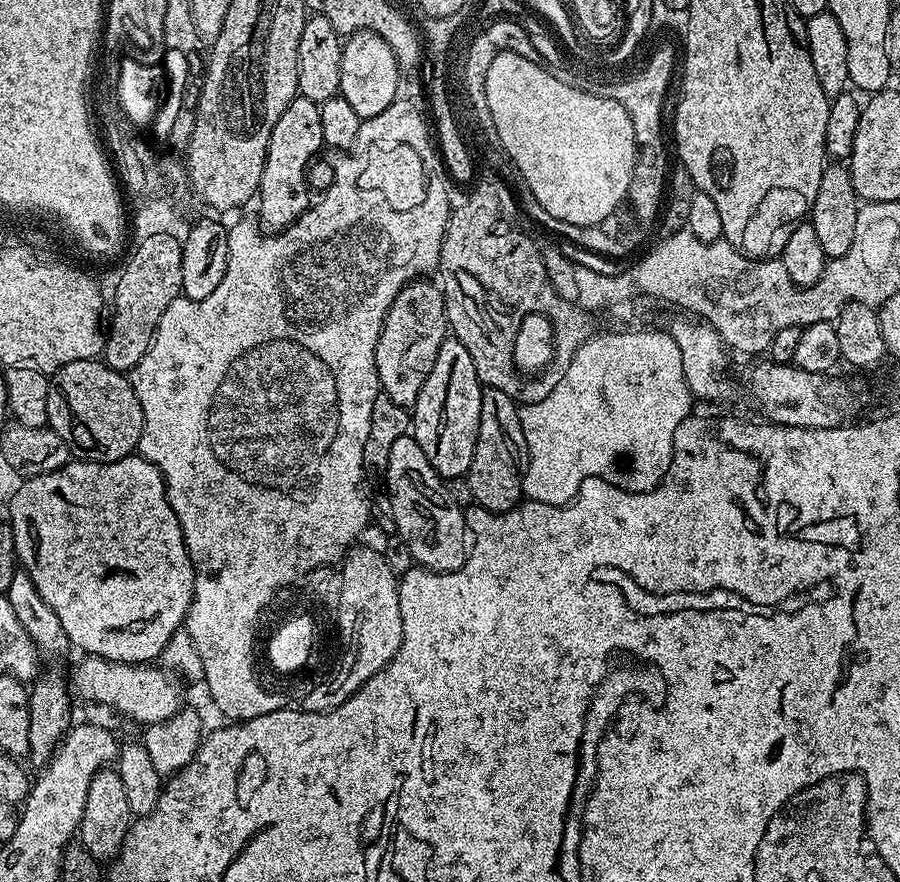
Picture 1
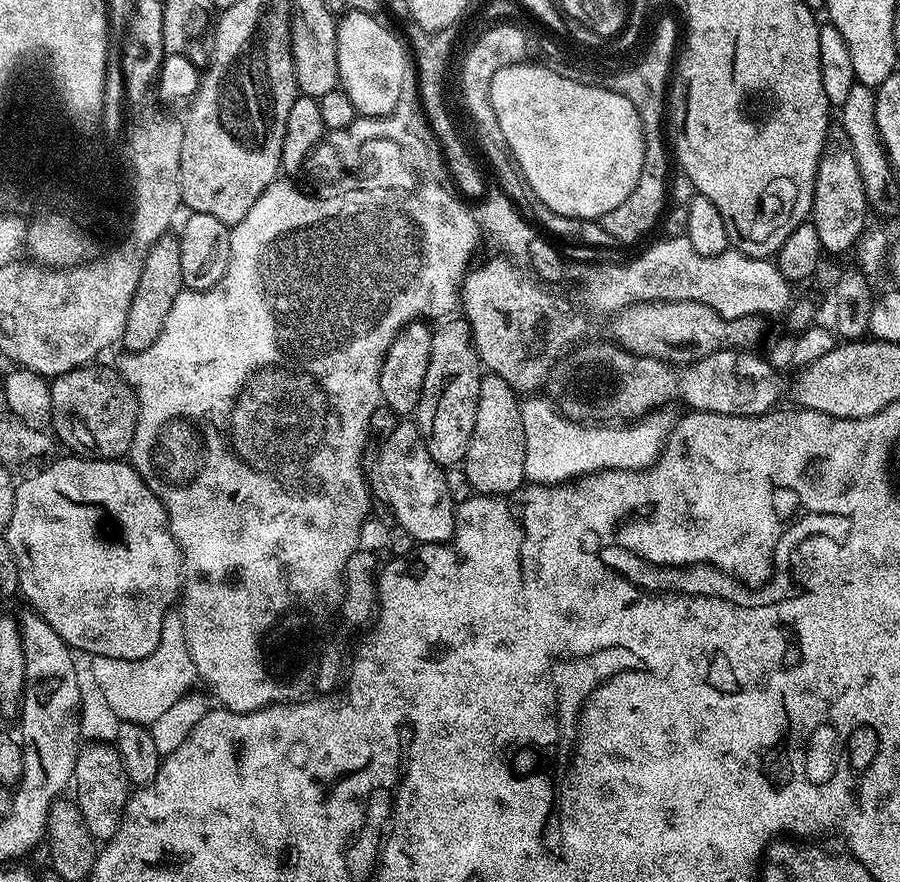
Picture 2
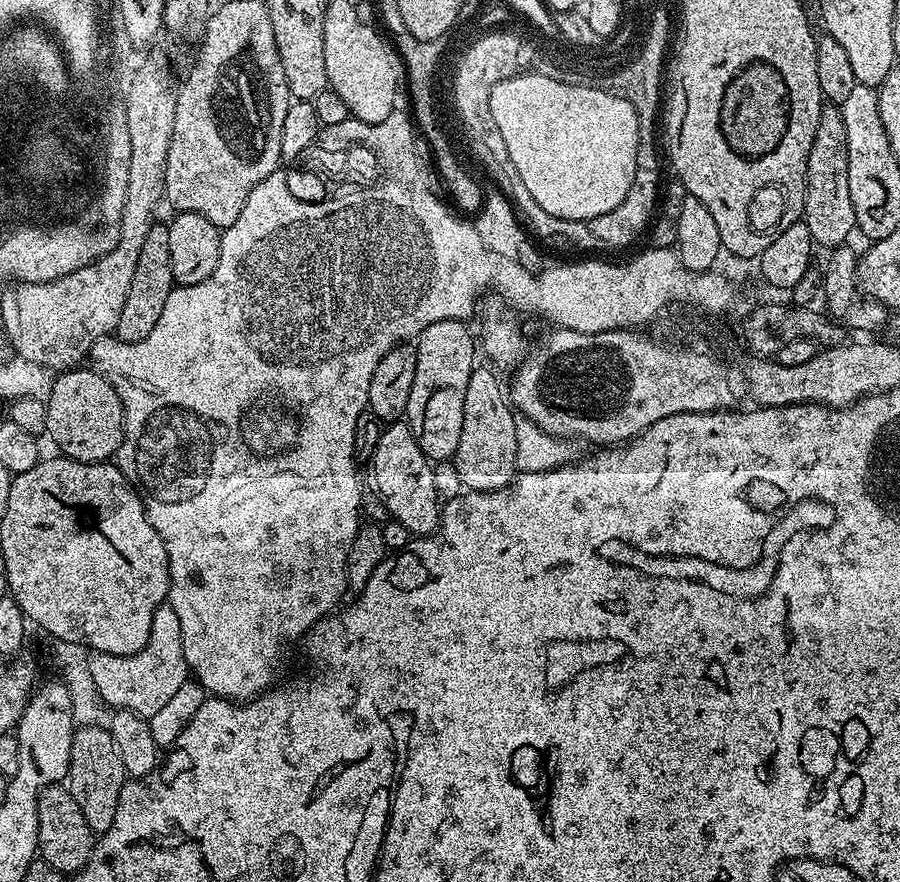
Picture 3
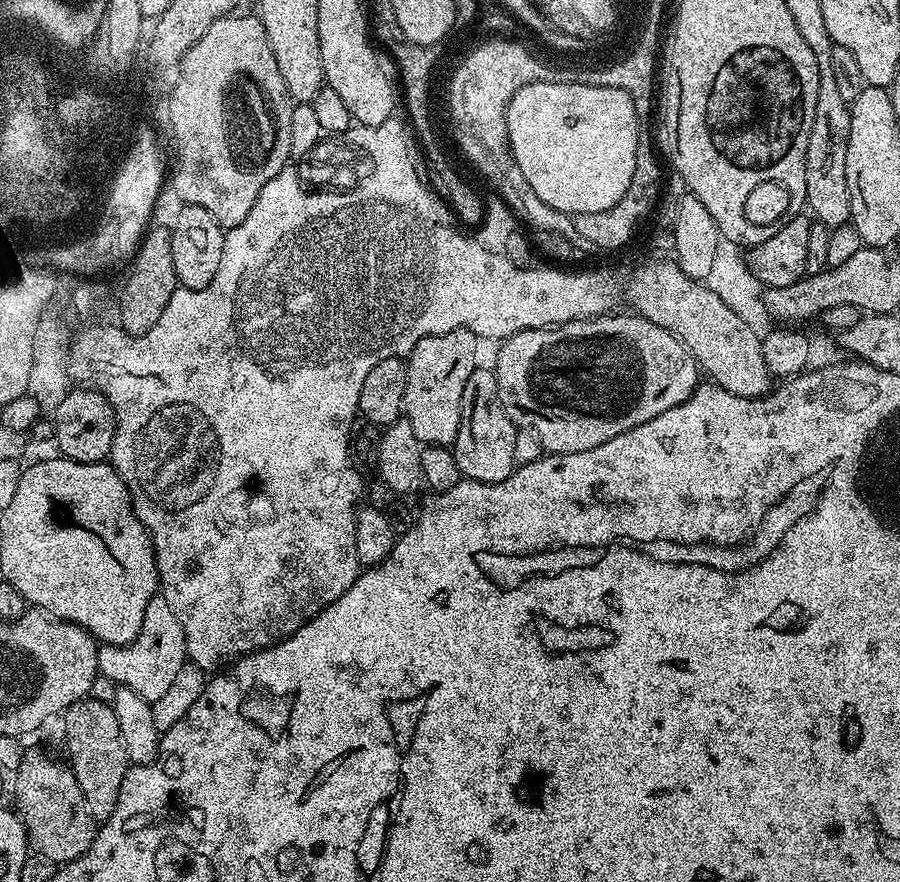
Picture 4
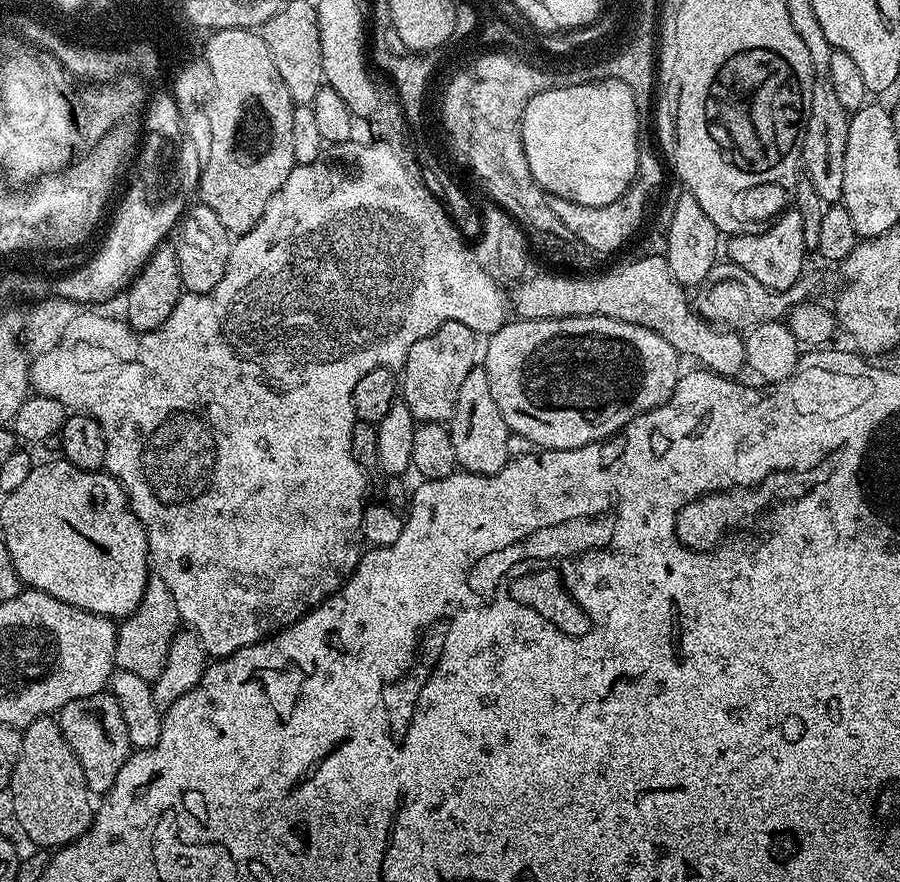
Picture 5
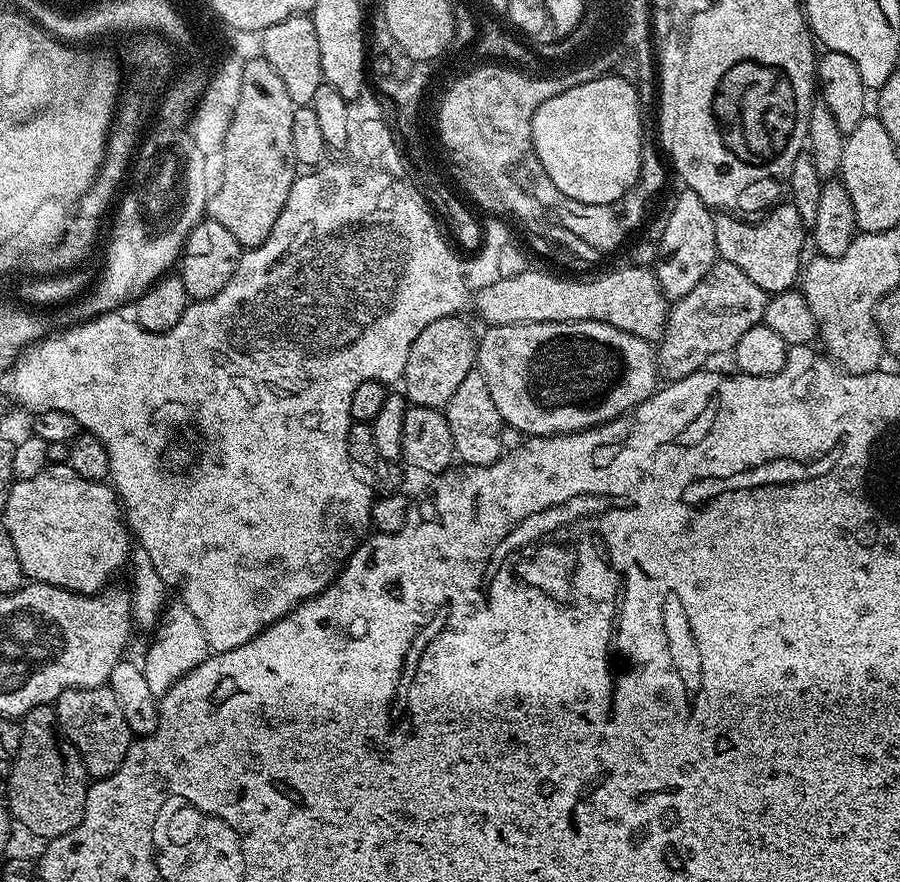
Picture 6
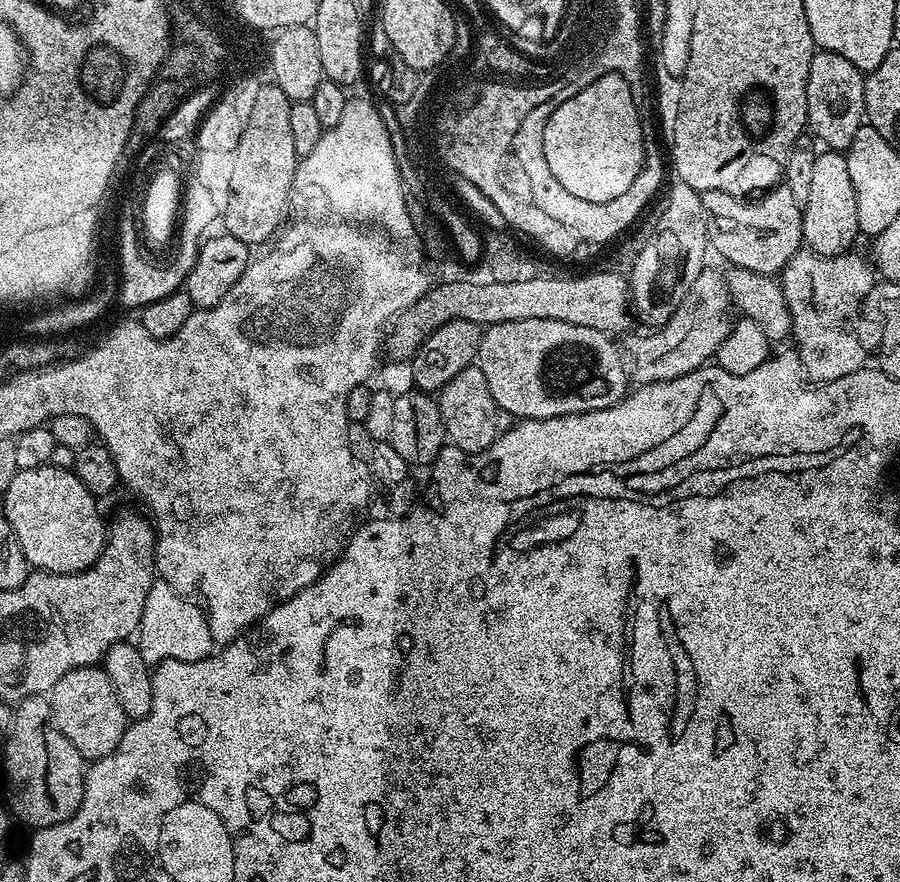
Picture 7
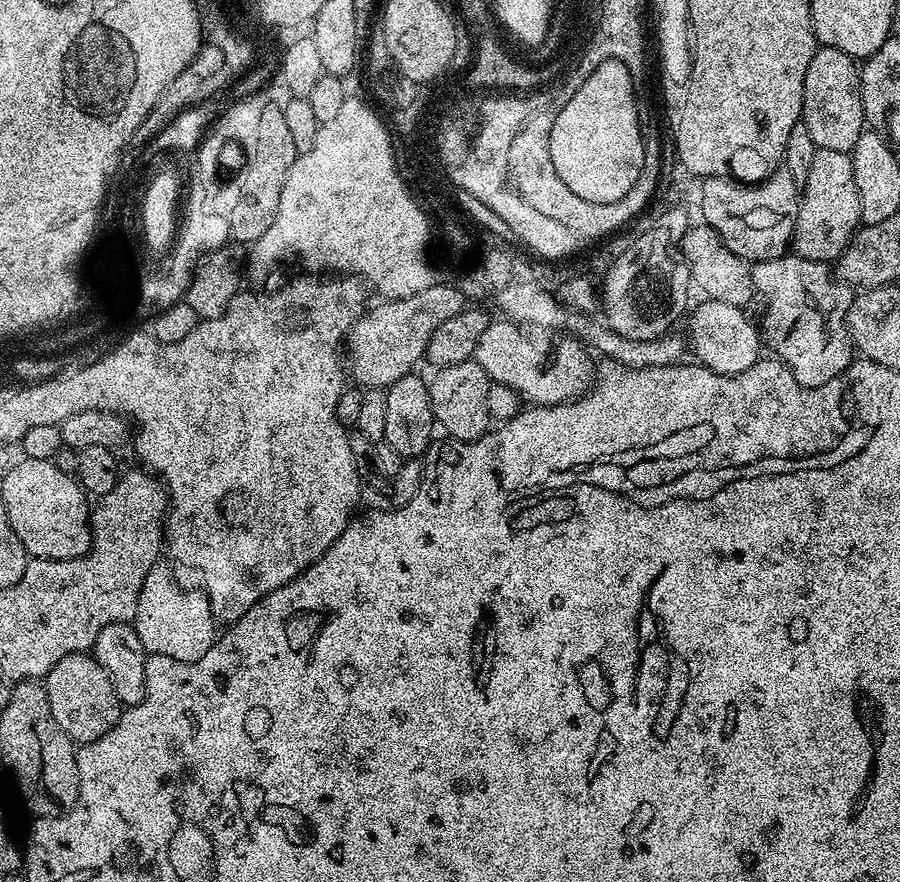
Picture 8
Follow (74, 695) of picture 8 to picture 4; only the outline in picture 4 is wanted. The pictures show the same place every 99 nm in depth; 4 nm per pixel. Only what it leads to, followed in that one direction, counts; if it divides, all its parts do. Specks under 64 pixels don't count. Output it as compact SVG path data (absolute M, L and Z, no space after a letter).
M92 699L74 702L63 713L64 744L68 747L67 759L74 778L78 778L78 786L82 786L86 810L90 810L93 820L103 822L114 814L114 806L118 806L118 790L122 790L122 778L126 778L130 765L111 703L104 701L103 704L100 700Z

